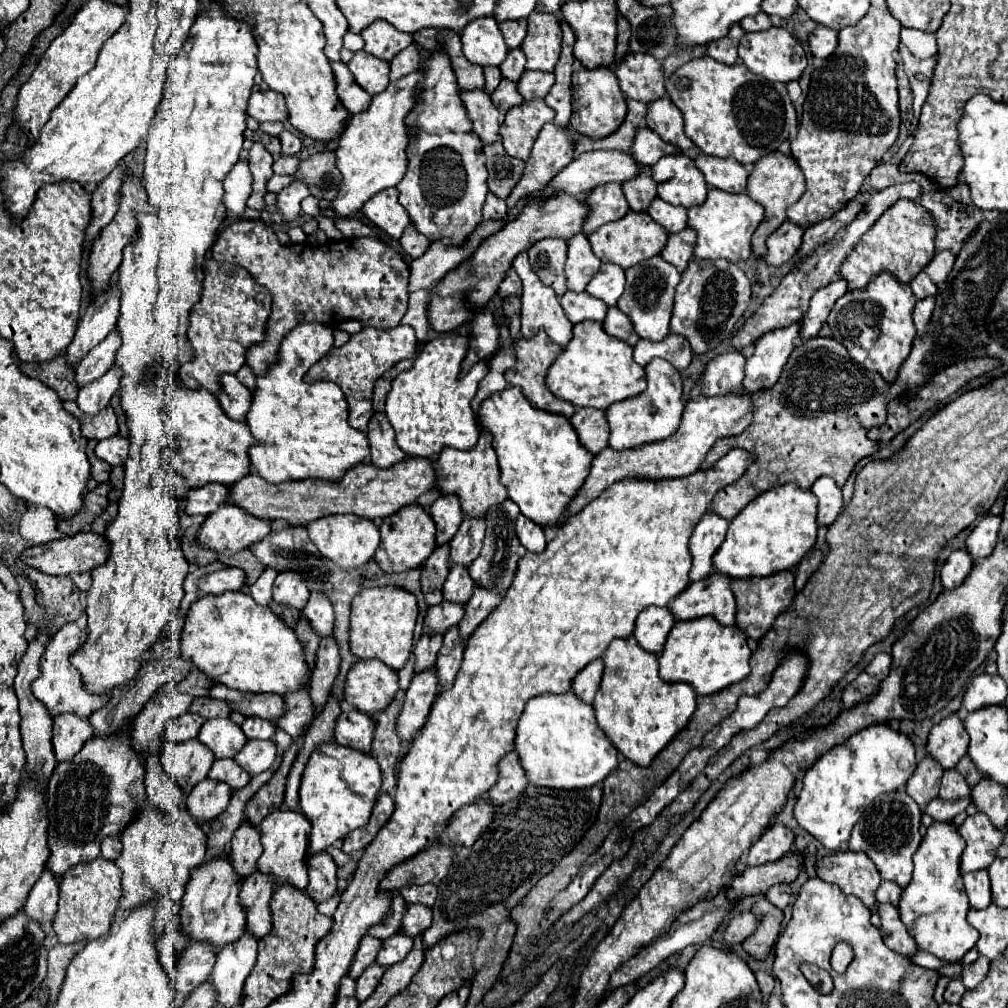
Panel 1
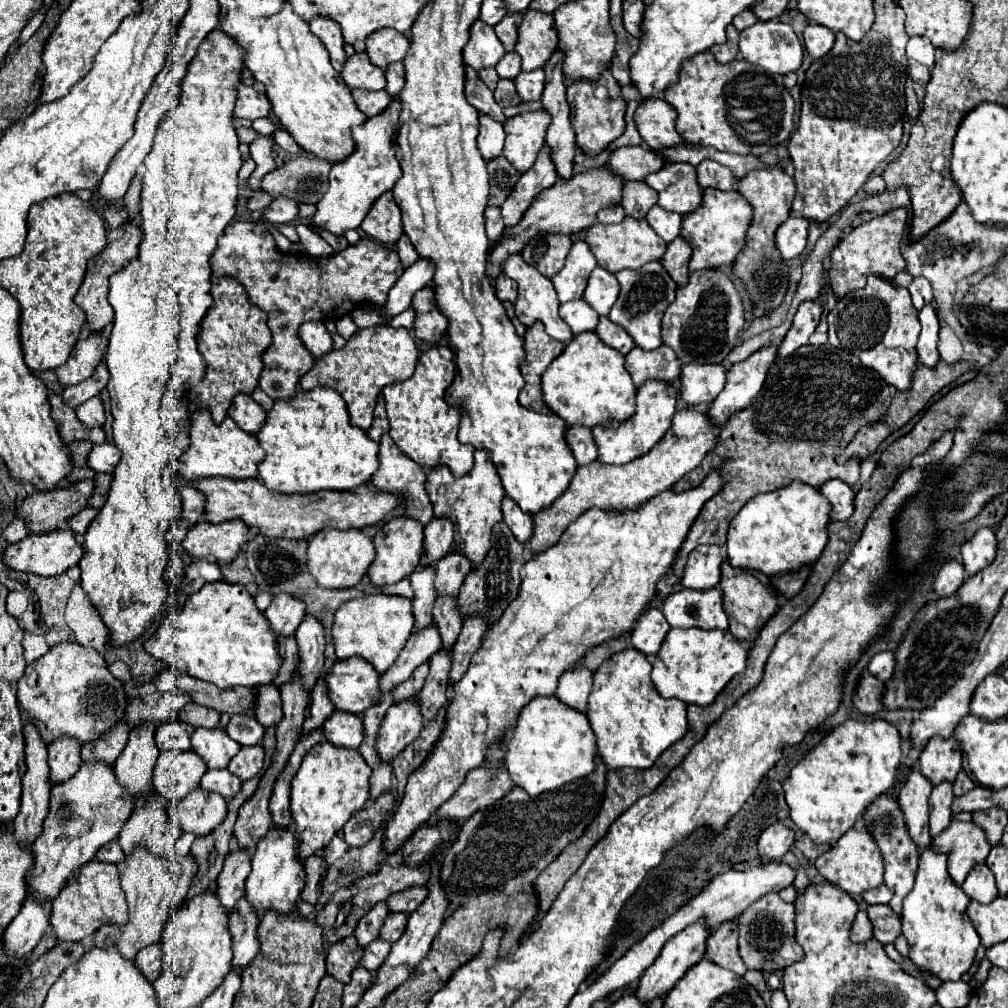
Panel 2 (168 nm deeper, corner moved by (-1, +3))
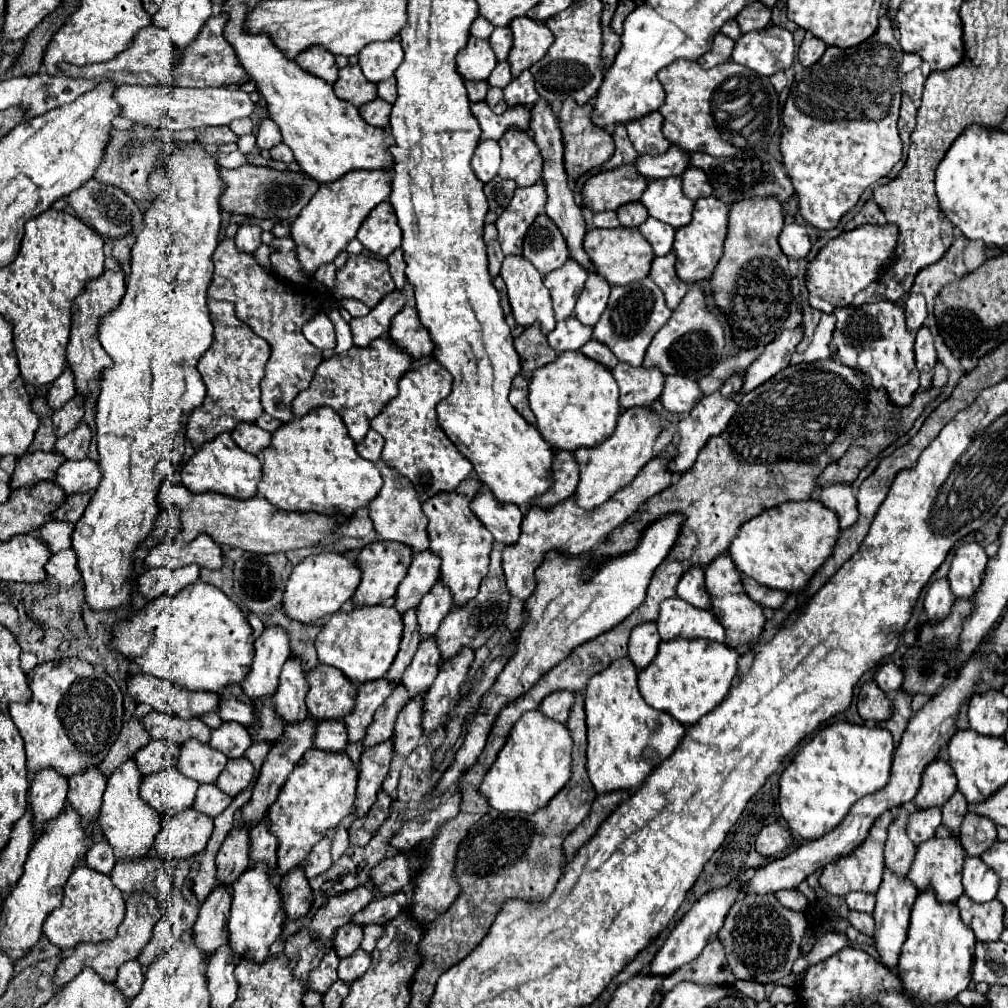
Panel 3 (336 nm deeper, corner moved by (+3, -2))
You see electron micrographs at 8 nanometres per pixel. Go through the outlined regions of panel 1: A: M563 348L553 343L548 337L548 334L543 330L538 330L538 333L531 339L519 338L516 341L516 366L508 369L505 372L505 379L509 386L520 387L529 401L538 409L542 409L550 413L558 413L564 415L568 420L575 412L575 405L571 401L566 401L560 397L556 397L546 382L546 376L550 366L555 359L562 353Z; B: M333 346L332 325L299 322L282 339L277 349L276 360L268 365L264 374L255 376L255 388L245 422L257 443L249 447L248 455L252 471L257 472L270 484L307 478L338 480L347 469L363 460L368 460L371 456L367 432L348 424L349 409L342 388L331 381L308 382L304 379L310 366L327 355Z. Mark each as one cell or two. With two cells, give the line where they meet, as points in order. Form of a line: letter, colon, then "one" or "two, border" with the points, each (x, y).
A: one
B: one

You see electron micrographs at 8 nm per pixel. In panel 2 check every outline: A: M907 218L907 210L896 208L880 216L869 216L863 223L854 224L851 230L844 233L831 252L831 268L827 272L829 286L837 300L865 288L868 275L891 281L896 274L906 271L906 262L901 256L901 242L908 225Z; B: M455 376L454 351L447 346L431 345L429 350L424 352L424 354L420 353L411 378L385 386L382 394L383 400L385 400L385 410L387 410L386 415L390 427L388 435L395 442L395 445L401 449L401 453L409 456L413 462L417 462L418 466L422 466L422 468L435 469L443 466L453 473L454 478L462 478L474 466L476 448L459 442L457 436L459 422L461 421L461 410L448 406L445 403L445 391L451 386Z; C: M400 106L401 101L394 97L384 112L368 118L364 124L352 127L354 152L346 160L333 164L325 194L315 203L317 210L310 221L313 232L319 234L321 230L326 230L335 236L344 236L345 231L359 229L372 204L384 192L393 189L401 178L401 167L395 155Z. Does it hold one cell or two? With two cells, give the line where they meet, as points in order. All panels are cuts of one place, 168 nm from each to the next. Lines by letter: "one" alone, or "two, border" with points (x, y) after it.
A: one
B: one
C: one

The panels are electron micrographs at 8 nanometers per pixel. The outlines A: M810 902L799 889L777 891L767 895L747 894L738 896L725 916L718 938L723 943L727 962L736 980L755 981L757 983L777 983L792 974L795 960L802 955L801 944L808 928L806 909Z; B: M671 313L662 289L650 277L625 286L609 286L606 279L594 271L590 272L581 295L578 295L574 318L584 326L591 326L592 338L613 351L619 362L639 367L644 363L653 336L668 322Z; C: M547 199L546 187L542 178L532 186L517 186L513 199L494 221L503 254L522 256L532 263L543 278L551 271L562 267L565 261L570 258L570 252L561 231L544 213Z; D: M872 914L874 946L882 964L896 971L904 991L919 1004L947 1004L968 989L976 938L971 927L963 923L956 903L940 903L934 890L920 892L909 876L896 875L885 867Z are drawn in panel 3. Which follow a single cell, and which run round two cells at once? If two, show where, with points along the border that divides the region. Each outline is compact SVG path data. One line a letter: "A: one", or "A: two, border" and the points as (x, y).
A: two, border (774, 893), (774, 896), (788, 908), (805, 912)
B: two, border (611, 286), (605, 310), (592, 328)
C: two, border (543, 212), (528, 226), (522, 239), (522, 255)
D: two, border (920, 892), (911, 906), (906, 936), (900, 946), (896, 970)

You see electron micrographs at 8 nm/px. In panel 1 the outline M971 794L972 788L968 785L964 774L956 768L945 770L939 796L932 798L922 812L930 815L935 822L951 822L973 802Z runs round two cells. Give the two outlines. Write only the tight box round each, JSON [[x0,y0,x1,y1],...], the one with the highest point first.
[[939,768,972,800],[922,796,972,822]]

